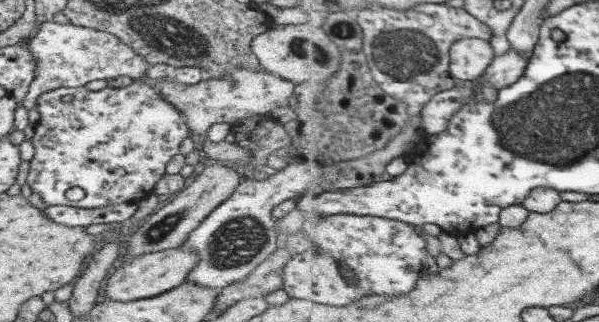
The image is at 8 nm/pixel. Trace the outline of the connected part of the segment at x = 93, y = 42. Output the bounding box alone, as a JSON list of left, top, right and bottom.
[21,19,150,110]

